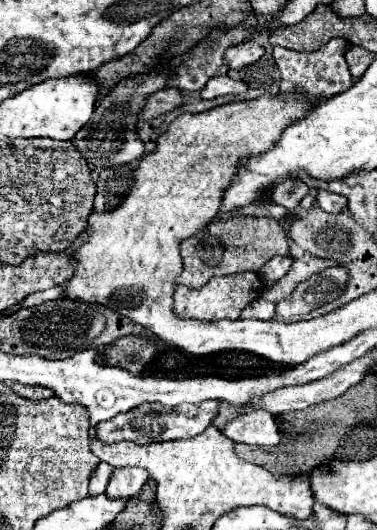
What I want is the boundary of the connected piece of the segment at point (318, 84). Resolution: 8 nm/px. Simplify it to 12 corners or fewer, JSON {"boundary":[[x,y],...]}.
{"boundary":[[334,38],[308,54],[274,46],[280,94],[308,100],[348,90],[348,42]]}

